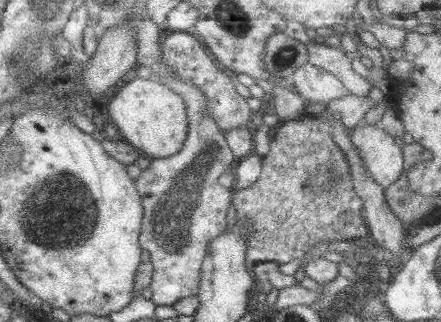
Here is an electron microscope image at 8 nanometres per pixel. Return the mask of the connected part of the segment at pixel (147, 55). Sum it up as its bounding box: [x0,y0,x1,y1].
[136,16,238,306]

